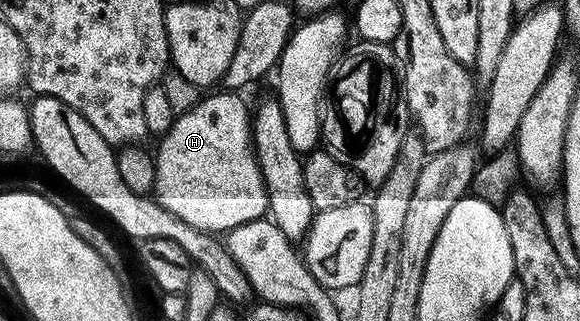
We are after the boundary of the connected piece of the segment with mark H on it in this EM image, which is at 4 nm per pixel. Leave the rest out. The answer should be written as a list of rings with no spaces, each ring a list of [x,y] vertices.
[[[217,90],[209,93],[214,95],[206,94],[187,113],[177,115],[169,132],[160,136],[152,194],[160,207],[187,225],[210,233],[228,233],[268,212],[269,190],[253,147],[250,108],[245,108],[236,90]]]

